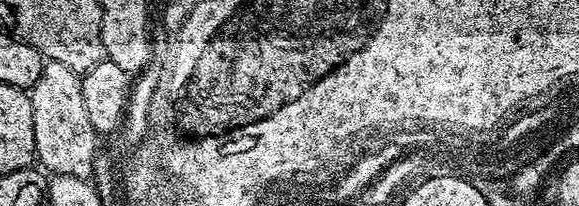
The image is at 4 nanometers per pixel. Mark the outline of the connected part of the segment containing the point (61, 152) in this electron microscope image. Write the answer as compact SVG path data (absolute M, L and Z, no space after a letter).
M46 60L29 98L35 119L36 160L40 168L53 175L88 178L93 172L93 161L99 154L99 135L87 116L80 76L63 63Z

